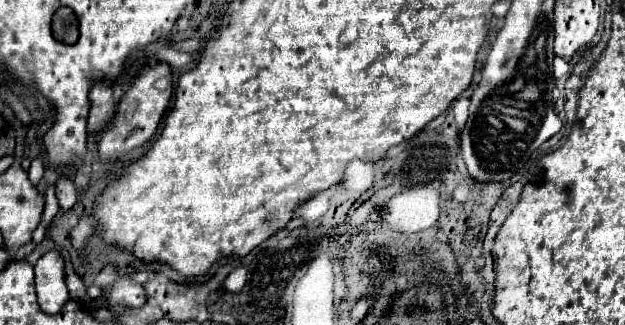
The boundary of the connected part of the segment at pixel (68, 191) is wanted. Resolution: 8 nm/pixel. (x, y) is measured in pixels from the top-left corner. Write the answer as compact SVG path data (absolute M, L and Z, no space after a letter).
M59 178L57 186L55 186L55 192L57 192L59 206L61 206L63 210L71 208L71 206L75 204L75 200L77 200L77 190L75 190L73 182L71 182L71 180L67 180L67 178Z

